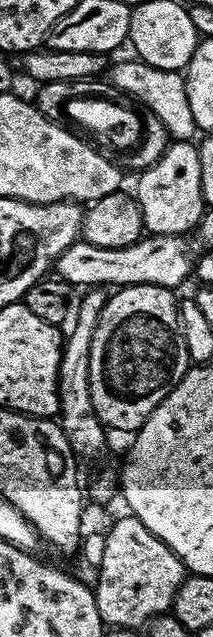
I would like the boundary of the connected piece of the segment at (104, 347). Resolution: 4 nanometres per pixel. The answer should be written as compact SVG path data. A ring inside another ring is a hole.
M124 286L115 289L107 297L90 345L90 391L92 408L103 426L114 430L136 432L148 420L148 416L180 384L192 363L184 344L182 322L178 318L179 299L168 286Z

